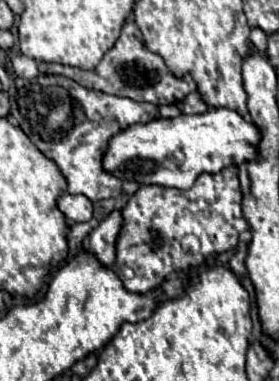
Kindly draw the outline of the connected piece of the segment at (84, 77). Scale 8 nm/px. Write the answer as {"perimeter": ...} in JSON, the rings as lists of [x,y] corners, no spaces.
{"perimeter":[[[134,21],[124,23],[122,35],[118,37],[116,45],[104,55],[104,59],[100,61],[100,65],[96,69],[82,71],[82,69],[76,69],[76,67],[66,67],[66,65],[56,65],[56,63],[42,63],[40,69],[46,71],[46,73],[66,75],[66,77],[74,79],[76,83],[80,83],[88,89],[96,89],[96,91],[116,95],[116,97],[128,97],[132,101],[146,101],[146,103],[152,103],[152,105],[176,105],[188,93],[196,91],[196,83],[188,73],[184,77],[176,77],[166,67],[164,59],[158,53],[152,53],[146,47],[146,43],[142,39],[142,33],[140,33],[140,29]]]}

